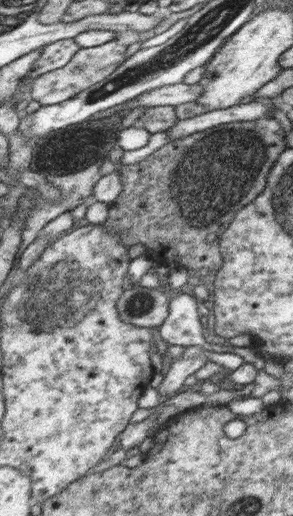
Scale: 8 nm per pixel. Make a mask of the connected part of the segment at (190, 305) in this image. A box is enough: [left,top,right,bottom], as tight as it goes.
[159,292,205,345]

